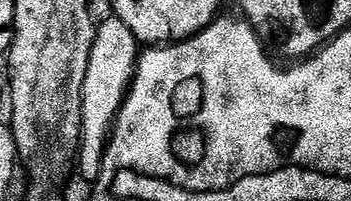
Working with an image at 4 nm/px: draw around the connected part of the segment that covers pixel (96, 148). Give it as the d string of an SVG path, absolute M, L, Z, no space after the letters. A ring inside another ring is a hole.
M109 16L105 23L97 26L97 38L91 48L91 60L87 64L89 77L83 84L81 93L81 148L79 151L79 170L85 173L86 183L96 182L101 171L101 160L105 154L105 144L109 140L113 123L125 102L125 96L137 69L139 43L131 28L123 20Z

